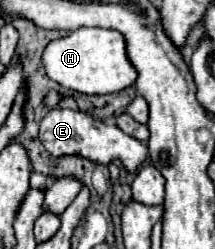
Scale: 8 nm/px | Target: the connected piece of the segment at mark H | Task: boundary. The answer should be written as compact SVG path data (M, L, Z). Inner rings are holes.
M78 28L68 36L52 40L42 54L50 80L78 94L112 94L136 82L136 70L126 58L126 44L120 32L106 28Z

